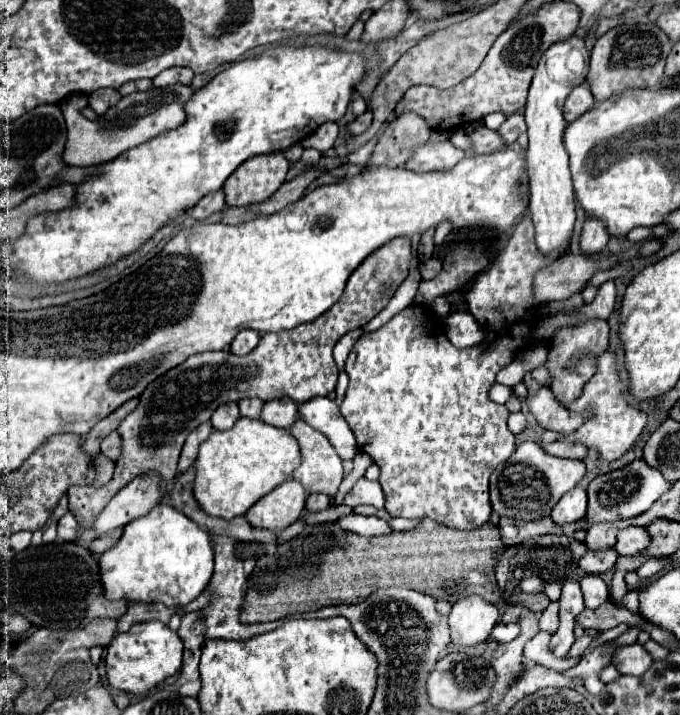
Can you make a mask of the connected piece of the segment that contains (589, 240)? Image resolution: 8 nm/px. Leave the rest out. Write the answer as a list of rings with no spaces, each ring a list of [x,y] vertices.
[[[586,219],[584,229],[582,229],[582,237],[580,237],[580,245],[582,245],[582,251],[586,255],[602,253],[602,249],[608,243],[608,239],[610,239],[610,235],[606,233],[606,227],[602,223]]]

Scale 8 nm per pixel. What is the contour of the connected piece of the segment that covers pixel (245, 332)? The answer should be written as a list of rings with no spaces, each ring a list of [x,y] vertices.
[[[242,329],[234,337],[234,341],[230,345],[230,353],[234,353],[234,355],[246,355],[246,353],[250,353],[258,345],[258,341],[260,341],[260,333],[258,331],[254,331],[254,329]]]

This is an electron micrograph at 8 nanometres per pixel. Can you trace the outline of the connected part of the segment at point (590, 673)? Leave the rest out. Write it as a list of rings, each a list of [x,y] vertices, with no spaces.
[[[600,643],[598,647],[594,647],[590,653],[586,653],[584,657],[580,657],[578,665],[570,669],[570,677],[574,675],[580,675],[584,677],[584,687],[590,695],[600,695],[602,689],[606,687],[602,681],[600,681],[600,671],[612,663],[614,659],[614,651],[616,647],[610,649],[610,653],[604,653],[606,651],[606,645],[608,643]]]

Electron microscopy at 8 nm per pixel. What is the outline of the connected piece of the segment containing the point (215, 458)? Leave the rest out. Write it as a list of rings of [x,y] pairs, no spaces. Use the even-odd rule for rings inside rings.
[[[240,417],[232,429],[212,431],[212,435],[200,445],[194,463],[194,497],[204,513],[232,519],[244,515],[260,497],[290,479],[298,465],[300,449],[290,431],[272,427],[260,419]]]

